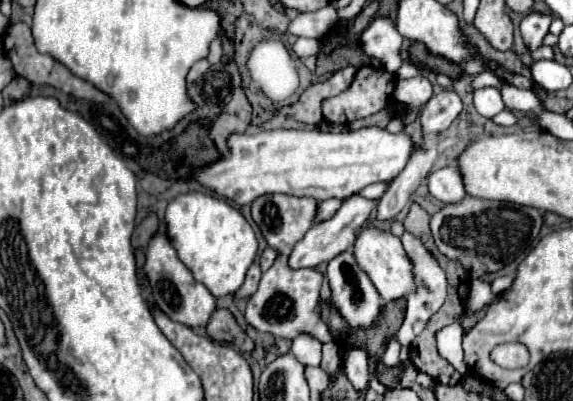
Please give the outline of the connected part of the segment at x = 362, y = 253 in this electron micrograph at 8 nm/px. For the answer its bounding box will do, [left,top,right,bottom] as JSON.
[353,225,415,303]

